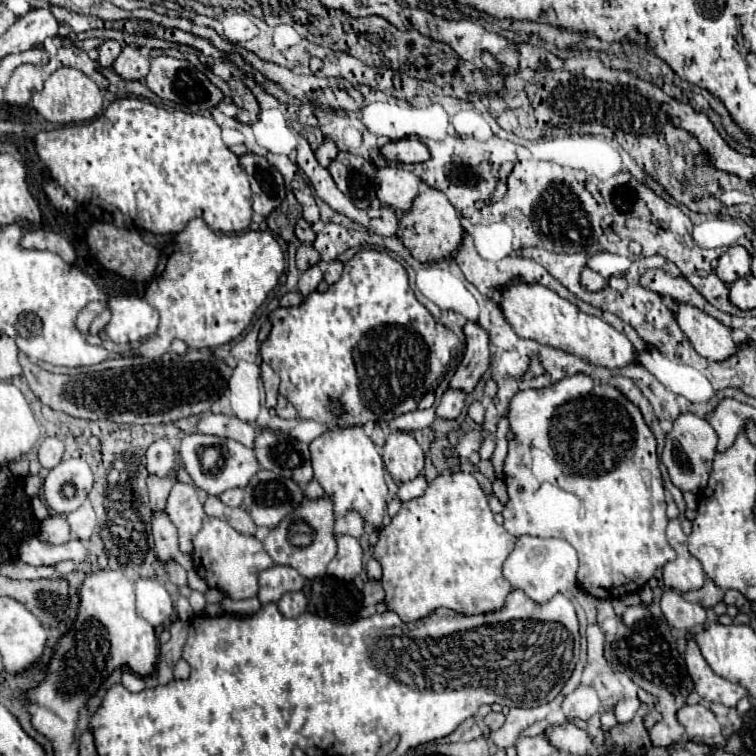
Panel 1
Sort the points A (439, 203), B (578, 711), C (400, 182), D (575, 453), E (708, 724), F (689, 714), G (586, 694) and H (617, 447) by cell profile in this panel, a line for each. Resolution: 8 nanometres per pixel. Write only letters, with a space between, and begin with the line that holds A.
A
B G
C
D H
E F

